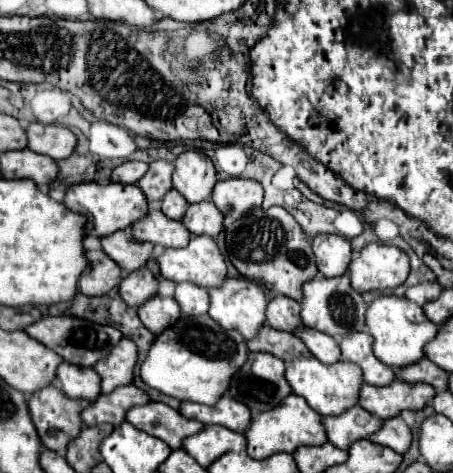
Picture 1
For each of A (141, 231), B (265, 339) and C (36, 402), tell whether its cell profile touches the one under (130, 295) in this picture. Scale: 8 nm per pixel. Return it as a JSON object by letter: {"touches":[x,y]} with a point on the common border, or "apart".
{"A":"apart","B":"apart","C":"apart"}

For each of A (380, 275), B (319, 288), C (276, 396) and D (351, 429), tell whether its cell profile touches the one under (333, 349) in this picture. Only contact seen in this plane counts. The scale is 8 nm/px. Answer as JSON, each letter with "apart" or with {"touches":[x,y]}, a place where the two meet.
{"A":"apart","B":{"touches":[322,332]},"C":"apart","D":"apart"}

